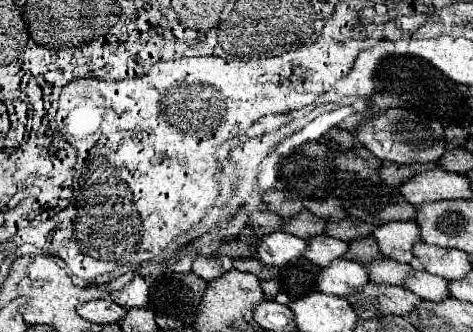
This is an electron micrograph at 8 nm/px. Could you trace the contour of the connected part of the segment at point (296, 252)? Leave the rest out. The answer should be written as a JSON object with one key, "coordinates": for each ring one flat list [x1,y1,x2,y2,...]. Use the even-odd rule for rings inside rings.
{"coordinates":[[274,230,270,234,264,234,256,244,258,260,268,266,284,266,286,262,294,262,302,256,304,250,306,242,284,230]]}

